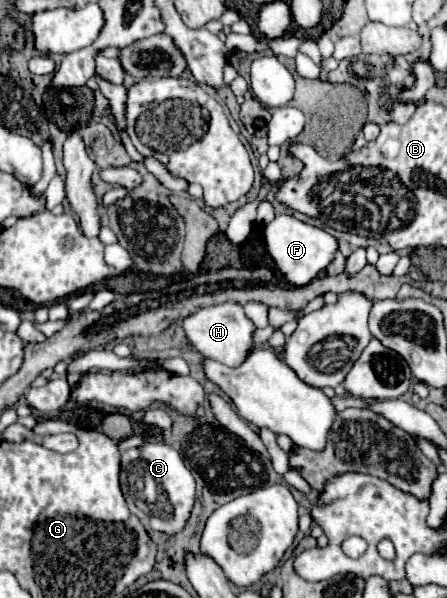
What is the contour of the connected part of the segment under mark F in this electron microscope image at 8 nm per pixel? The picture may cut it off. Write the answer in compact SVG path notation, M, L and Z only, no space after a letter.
M279 214L279 216L275 216L269 224L265 224L263 234L265 234L267 252L271 254L275 266L283 272L283 276L295 288L303 288L313 278L317 278L317 274L327 268L329 260L339 250L337 240L331 234L328 234L321 228L317 228L317 226L305 224L305 222L297 220L291 214Z

